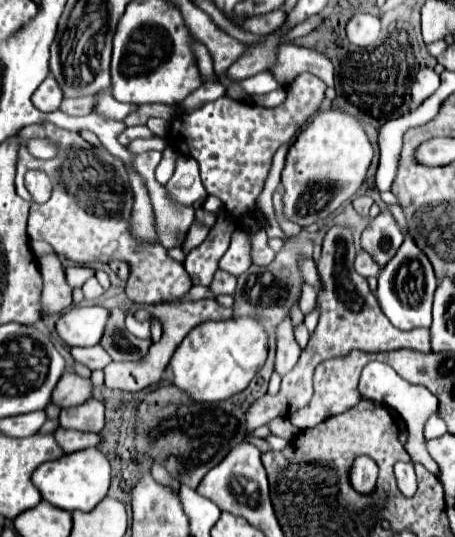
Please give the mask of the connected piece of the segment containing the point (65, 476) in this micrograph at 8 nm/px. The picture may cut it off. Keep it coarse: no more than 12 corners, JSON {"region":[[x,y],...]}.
{"region":[[96,447],[36,467],[42,499],[90,511],[108,493],[110,463]]}

